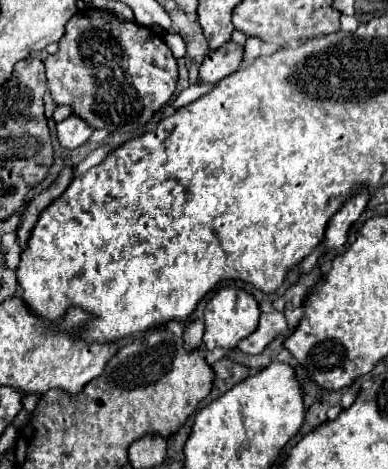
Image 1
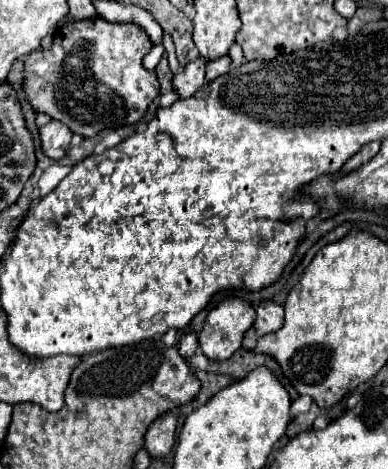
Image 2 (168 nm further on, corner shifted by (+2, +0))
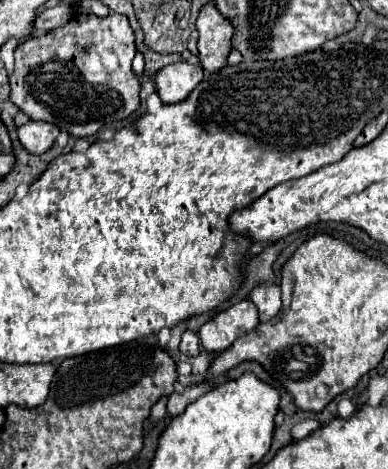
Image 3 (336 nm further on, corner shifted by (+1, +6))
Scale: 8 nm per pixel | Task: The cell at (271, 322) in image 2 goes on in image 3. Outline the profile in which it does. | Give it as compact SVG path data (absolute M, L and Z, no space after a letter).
M266 282L266 284L258 284L252 292L250 292L250 300L256 304L258 314L260 314L260 322L268 322L272 320L282 306L280 300L280 288L274 282Z

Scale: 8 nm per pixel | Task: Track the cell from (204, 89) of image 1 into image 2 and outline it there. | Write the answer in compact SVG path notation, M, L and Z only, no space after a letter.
M225 55L216 60L212 60L206 66L206 82L209 83L215 78L227 74L231 69L231 59L228 55Z

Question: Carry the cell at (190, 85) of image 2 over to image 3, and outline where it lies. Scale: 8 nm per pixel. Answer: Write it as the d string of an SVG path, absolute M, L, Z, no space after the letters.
M176 62L168 64L158 70L156 94L164 104L176 104L188 98L188 94L200 84L202 80L202 66L190 62Z

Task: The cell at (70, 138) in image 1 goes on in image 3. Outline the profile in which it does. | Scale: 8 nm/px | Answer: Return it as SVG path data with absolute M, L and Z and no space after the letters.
M30 120L18 128L18 140L20 140L22 148L30 154L42 154L42 152L50 150L50 146L58 134L60 134L60 130L48 122Z

